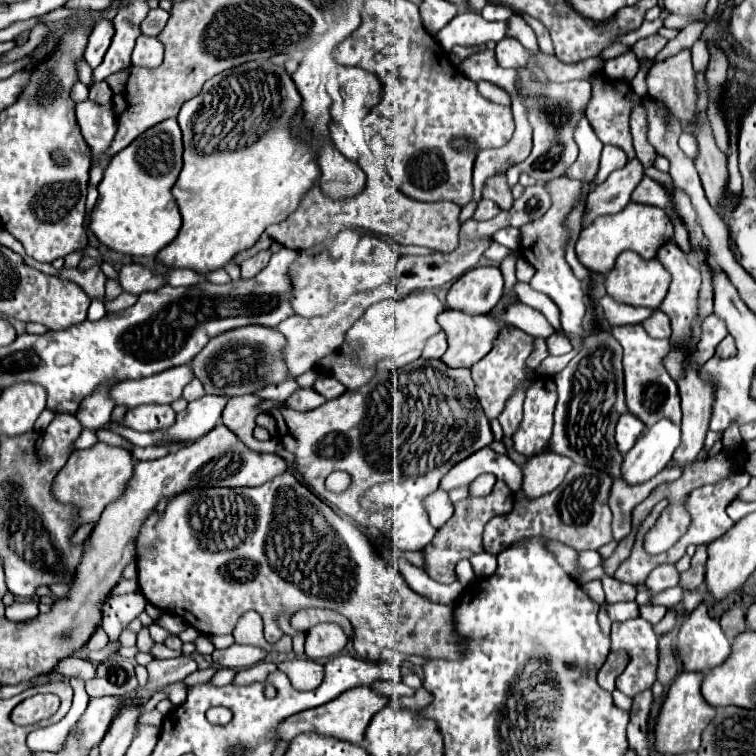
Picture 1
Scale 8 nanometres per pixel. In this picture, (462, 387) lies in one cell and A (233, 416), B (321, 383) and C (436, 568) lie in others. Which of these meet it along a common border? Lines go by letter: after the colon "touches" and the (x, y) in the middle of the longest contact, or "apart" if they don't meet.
A: touches (281, 443)
B: touches (338, 381)
C: touches (430, 540)

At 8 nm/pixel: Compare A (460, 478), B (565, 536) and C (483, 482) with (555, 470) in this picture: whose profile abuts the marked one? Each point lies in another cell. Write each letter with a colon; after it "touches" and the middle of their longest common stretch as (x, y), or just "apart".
A: touches (522, 477)
B: touches (554, 488)
C: apart

